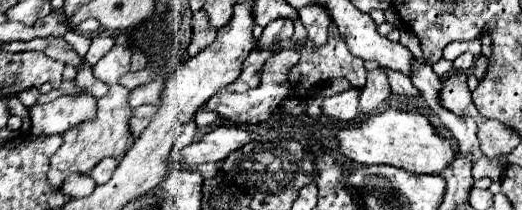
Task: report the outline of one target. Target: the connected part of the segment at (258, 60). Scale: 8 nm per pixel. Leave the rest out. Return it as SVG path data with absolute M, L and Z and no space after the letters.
M254 47L252 53L246 57L246 61L244 61L244 65L242 65L242 75L240 75L234 83L230 83L226 89L240 93L240 91L244 91L244 89L250 89L250 87L258 85L258 71L260 71L260 67L264 65L264 61L266 61L272 53L274 53L272 49L264 51L264 49Z

